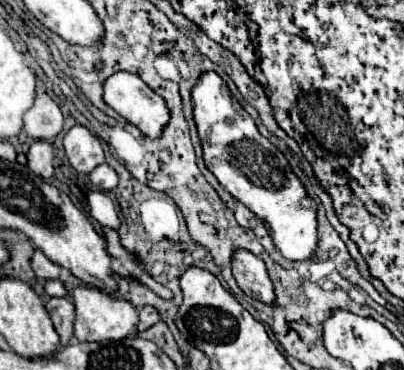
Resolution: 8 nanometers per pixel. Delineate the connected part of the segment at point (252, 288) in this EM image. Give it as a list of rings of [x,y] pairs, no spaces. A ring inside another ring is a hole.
[[[249,250],[233,252],[233,276],[247,296],[261,300],[269,306],[275,302],[275,288],[267,276],[265,262],[253,256]]]

